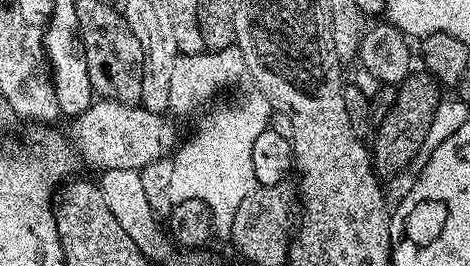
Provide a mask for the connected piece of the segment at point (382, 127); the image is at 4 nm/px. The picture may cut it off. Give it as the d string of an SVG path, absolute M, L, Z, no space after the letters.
M407 78L402 81L392 110L377 125L376 131L373 133L374 170L379 177L387 178L386 176L394 176L397 172L404 171L407 165L410 166L413 163L416 154L426 147L428 126L432 126L432 118L438 109L440 93L429 79L426 79L427 81L413 80Z

